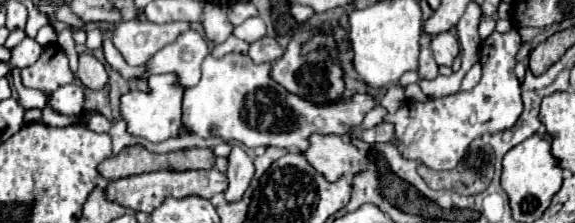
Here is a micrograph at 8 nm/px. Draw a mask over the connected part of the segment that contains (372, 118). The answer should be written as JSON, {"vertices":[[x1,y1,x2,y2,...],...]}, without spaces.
{"vertices":[[377,106,373,112,367,112,367,116,365,116,365,120,363,120,363,124,361,124,359,128,361,128,361,130,367,130,367,128,373,128,373,126,381,124,385,114,387,114,387,110,385,110,383,106]]}

